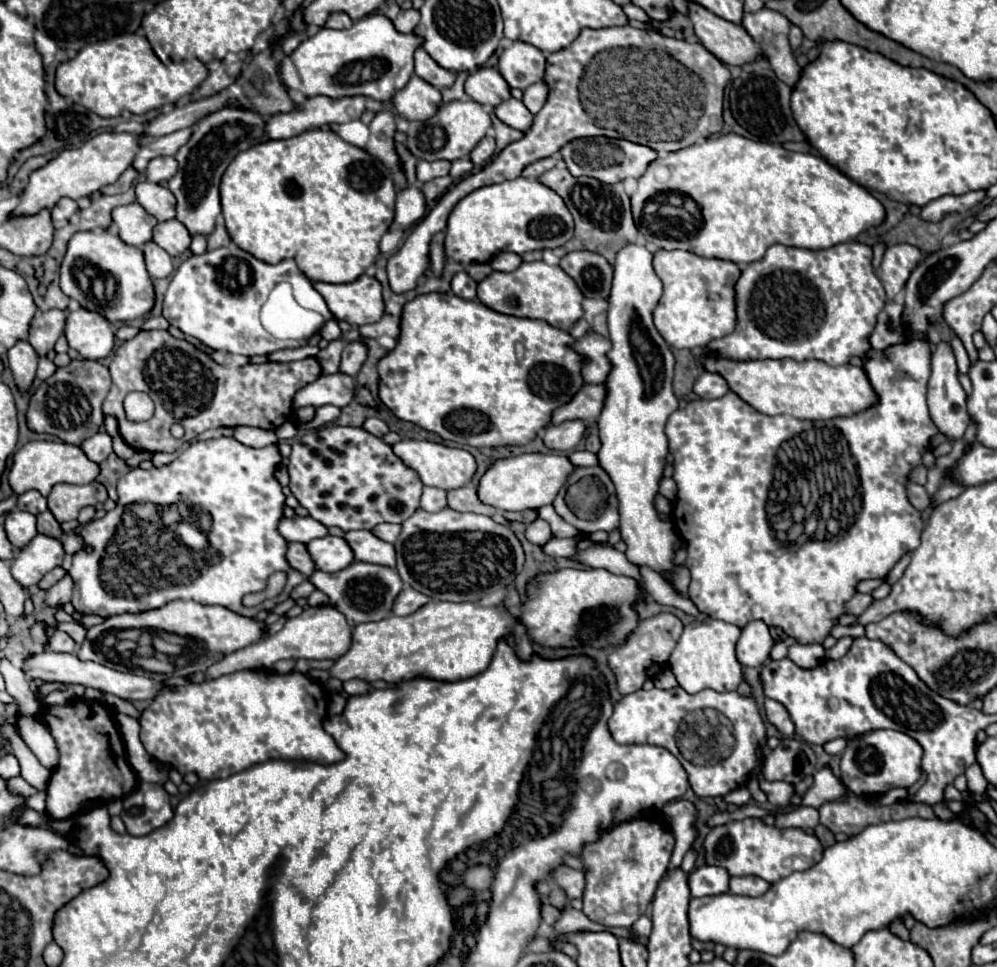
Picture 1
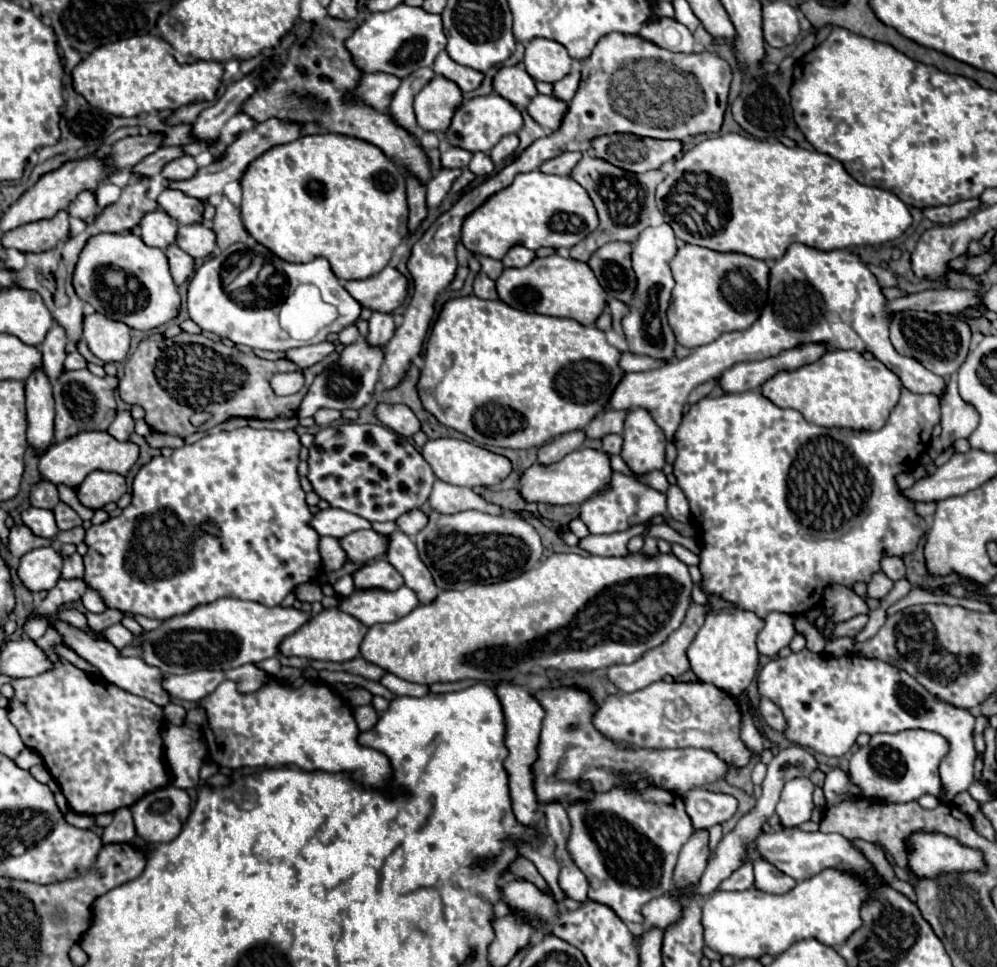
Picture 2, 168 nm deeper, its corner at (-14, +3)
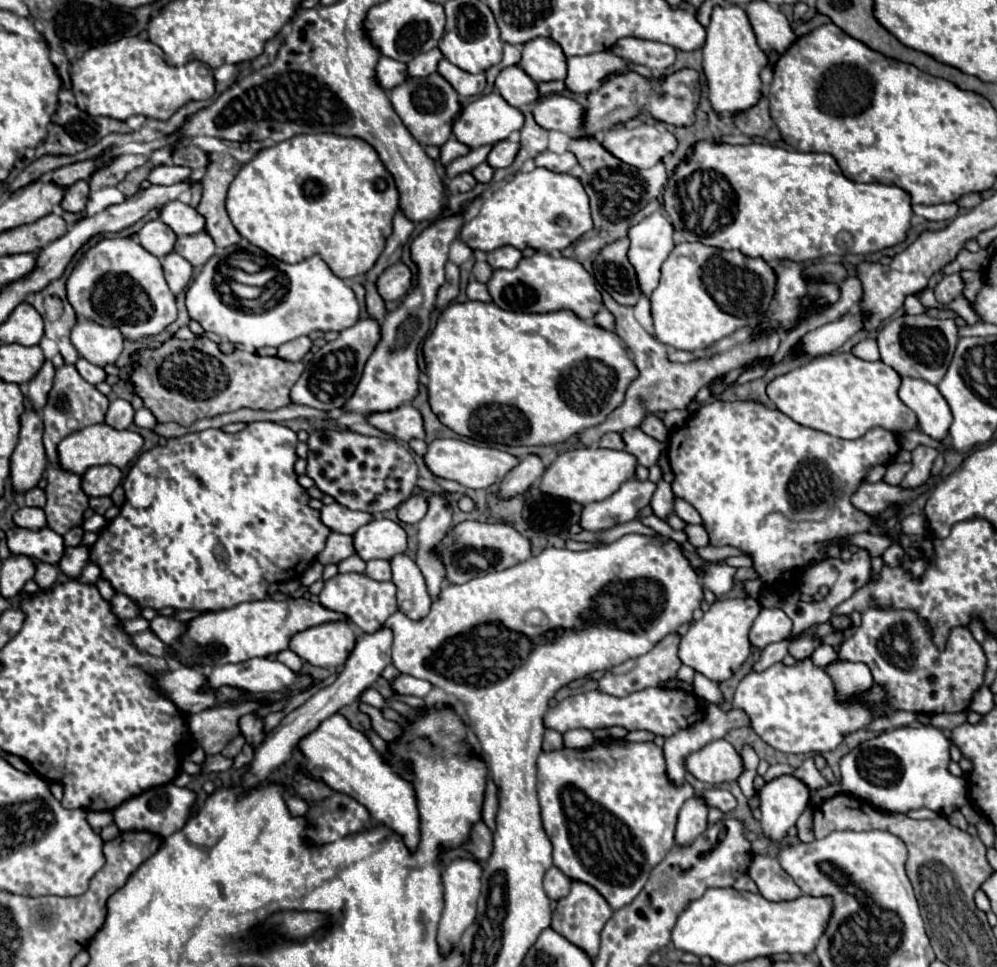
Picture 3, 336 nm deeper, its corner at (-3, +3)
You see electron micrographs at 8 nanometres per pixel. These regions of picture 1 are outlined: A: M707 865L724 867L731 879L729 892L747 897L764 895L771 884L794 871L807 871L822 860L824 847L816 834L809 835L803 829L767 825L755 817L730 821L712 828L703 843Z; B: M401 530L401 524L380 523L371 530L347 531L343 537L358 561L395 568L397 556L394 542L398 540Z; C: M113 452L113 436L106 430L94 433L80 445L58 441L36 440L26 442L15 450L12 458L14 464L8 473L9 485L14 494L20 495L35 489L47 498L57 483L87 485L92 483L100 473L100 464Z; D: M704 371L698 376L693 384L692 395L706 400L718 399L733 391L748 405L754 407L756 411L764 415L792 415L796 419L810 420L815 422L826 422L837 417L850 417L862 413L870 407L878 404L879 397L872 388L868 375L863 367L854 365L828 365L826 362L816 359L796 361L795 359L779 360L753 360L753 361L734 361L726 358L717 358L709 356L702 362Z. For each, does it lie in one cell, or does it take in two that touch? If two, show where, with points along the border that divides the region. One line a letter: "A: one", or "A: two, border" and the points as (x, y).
A: two, border (731, 876), (752, 874), (771, 883)
B: two, border (371, 529), (377, 536), (393, 544)
C: two, border (79, 445), (88, 458), (99, 464)
D: two, border (704, 370), (716, 371), (731, 390)

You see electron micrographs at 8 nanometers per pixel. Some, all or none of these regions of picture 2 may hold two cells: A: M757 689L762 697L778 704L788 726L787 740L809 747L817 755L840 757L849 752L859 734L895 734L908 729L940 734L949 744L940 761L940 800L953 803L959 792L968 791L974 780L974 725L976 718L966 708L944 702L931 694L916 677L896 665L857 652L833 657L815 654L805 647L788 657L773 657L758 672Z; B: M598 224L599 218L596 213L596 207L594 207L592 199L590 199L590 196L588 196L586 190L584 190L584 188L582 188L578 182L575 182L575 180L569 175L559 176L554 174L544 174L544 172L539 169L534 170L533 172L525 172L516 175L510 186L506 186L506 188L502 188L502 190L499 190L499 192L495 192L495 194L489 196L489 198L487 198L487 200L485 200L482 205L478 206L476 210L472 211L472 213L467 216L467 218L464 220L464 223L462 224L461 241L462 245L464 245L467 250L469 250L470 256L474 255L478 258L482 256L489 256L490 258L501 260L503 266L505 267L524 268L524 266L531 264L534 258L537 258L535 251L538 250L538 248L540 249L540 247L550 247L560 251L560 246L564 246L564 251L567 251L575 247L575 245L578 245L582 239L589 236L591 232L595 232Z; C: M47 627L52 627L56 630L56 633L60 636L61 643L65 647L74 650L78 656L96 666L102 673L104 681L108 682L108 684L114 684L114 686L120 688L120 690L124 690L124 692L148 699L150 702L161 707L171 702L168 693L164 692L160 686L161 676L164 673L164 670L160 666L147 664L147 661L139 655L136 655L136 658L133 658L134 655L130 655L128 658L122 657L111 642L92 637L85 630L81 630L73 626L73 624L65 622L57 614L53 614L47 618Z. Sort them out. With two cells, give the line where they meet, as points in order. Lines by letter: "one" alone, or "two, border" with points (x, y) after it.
A: one
B: two, border (534, 251), (521, 244), (514, 245), (501, 260)
C: one

